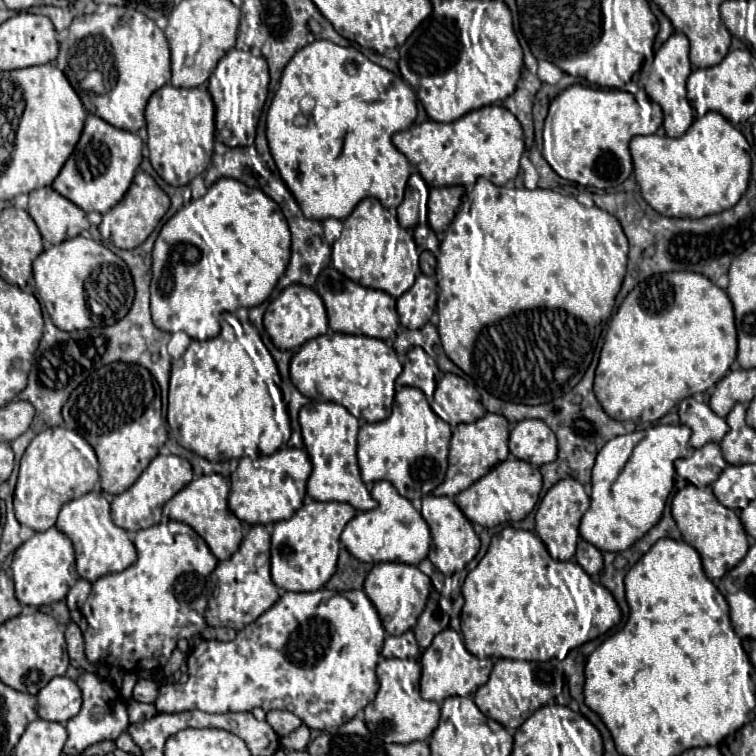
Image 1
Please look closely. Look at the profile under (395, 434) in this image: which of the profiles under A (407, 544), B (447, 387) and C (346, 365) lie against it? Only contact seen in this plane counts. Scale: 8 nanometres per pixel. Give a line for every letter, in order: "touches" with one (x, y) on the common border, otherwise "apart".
A: touches (394, 487)
B: touches (440, 417)
C: touches (388, 416)

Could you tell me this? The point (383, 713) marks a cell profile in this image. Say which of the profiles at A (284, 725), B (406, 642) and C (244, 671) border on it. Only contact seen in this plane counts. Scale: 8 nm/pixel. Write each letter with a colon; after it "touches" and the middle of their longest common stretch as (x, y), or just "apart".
A: apart
B: touches (399, 657)
C: touches (378, 684)

